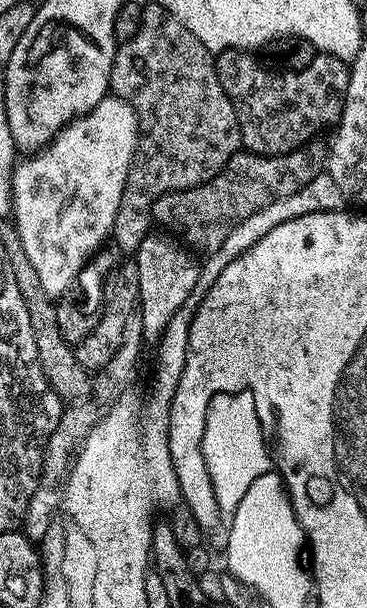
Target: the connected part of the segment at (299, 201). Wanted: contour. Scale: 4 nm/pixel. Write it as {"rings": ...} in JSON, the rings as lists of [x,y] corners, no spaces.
{"rings":[[[326,170],[315,173],[310,181],[305,184],[300,191],[289,196],[289,198],[281,199],[275,205],[274,209],[269,212],[261,211],[253,215],[253,217],[241,221],[233,231],[231,240],[223,242],[217,250],[208,254],[205,260],[201,263],[198,276],[198,284],[200,286],[209,286],[216,282],[221,272],[233,262],[240,254],[244,254],[253,244],[262,238],[267,231],[270,230],[280,221],[286,217],[309,214],[310,212],[320,211],[336,211],[345,207],[346,199],[344,193],[338,184],[335,183],[334,178],[328,174]]]}

